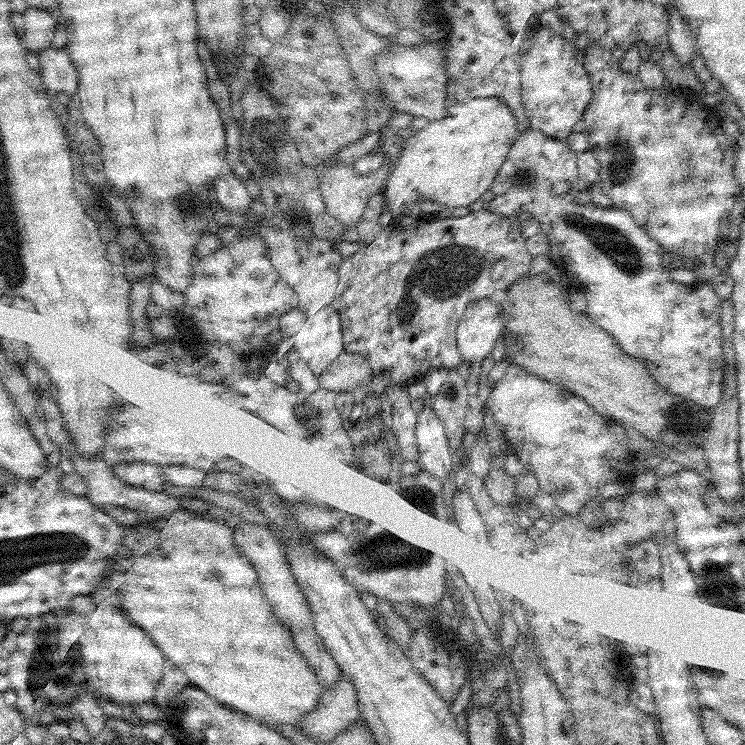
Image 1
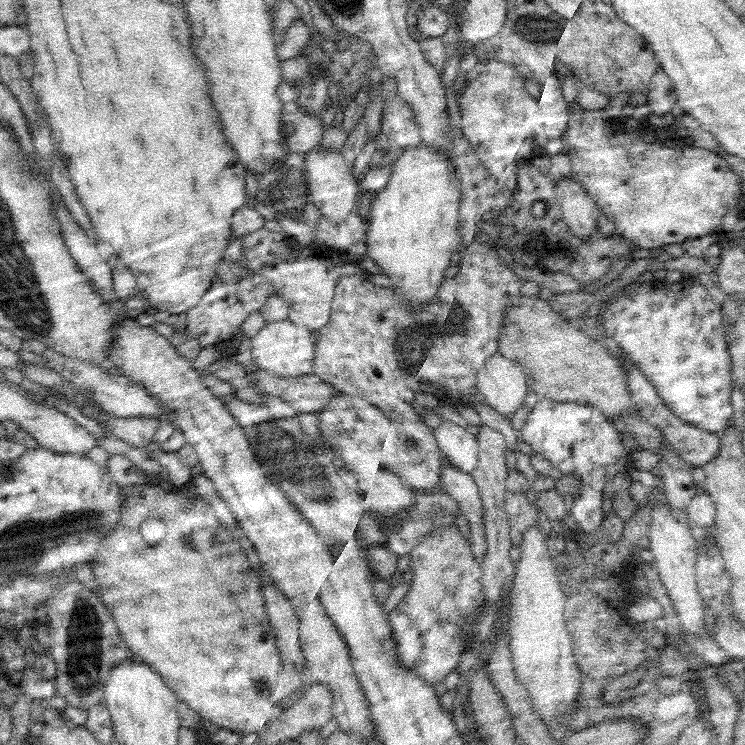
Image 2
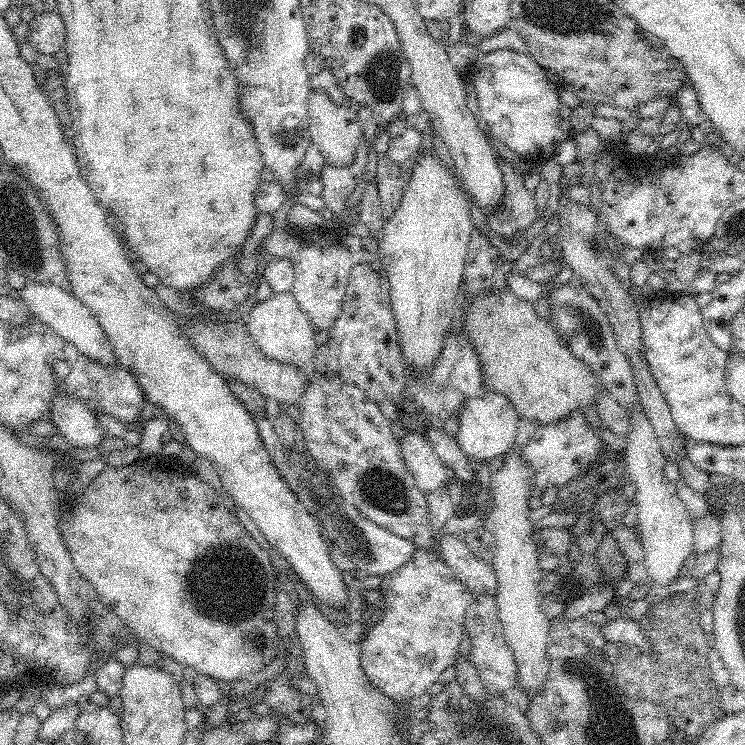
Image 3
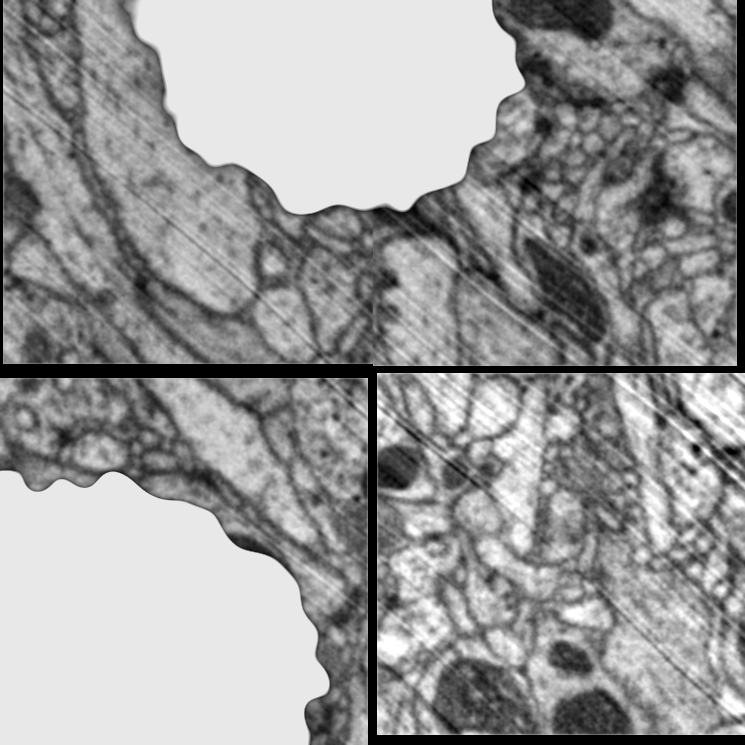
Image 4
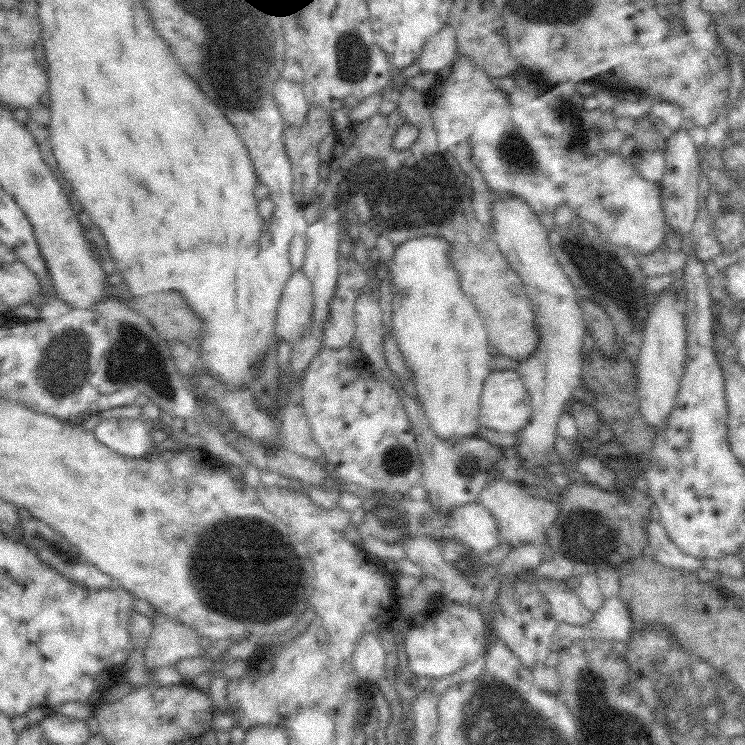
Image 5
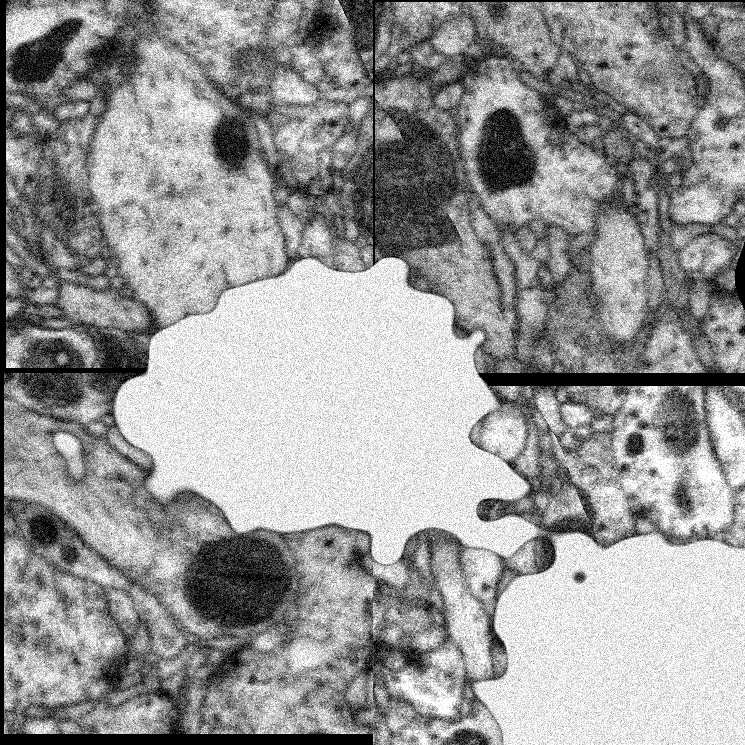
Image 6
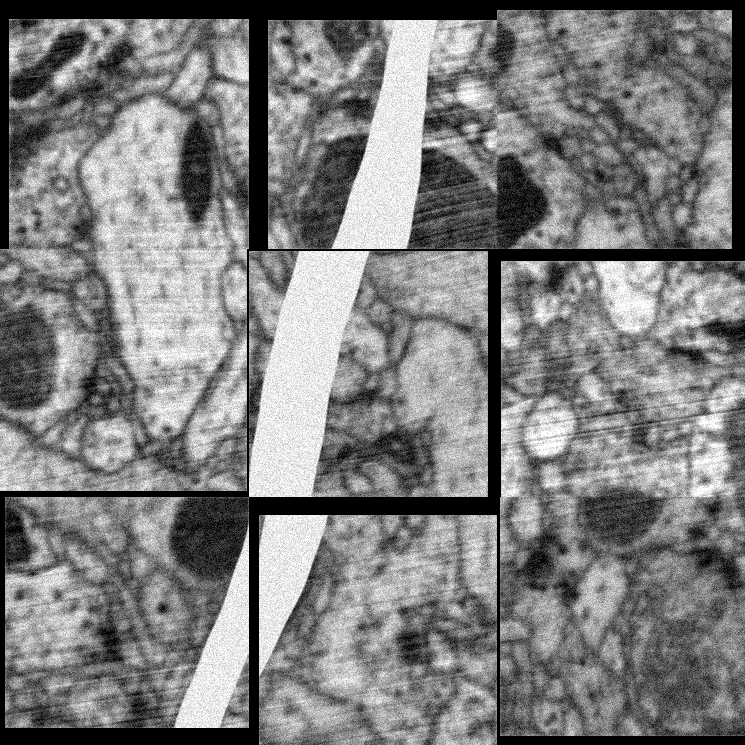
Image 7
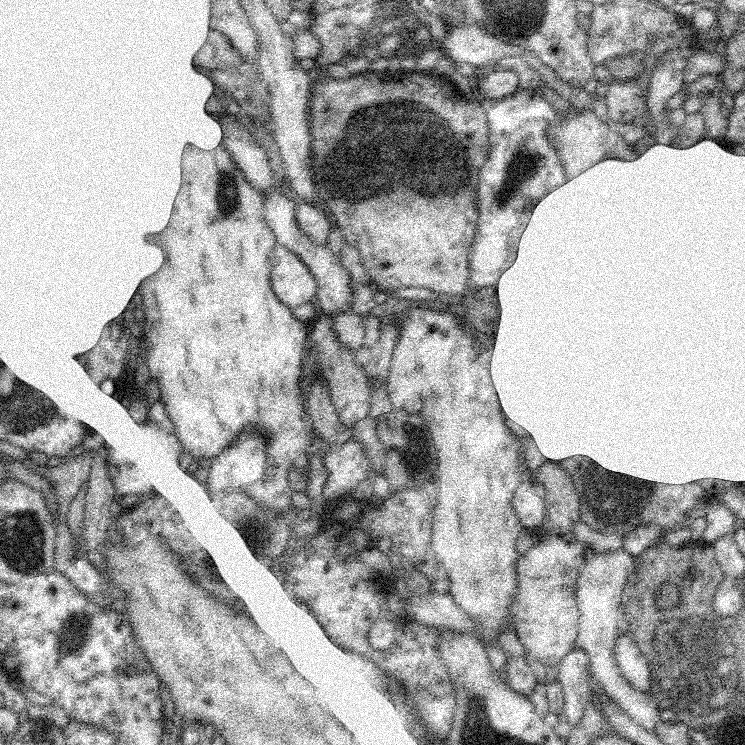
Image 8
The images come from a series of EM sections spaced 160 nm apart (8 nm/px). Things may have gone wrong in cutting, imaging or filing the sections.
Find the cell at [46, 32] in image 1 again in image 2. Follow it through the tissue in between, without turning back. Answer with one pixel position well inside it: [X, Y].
[12, 39]

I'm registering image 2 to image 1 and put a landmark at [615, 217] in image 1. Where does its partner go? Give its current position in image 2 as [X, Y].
[595, 233]

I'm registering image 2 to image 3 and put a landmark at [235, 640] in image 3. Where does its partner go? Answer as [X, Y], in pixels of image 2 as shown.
[234, 678]

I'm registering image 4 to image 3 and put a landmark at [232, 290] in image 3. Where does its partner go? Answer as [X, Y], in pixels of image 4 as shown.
[229, 290]

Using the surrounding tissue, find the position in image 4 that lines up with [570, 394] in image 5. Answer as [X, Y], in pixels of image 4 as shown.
[555, 390]

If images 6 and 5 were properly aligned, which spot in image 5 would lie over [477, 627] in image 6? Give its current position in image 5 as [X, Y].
[495, 584]

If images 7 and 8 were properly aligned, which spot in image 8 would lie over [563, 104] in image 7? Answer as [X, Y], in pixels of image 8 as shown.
[584, 69]

